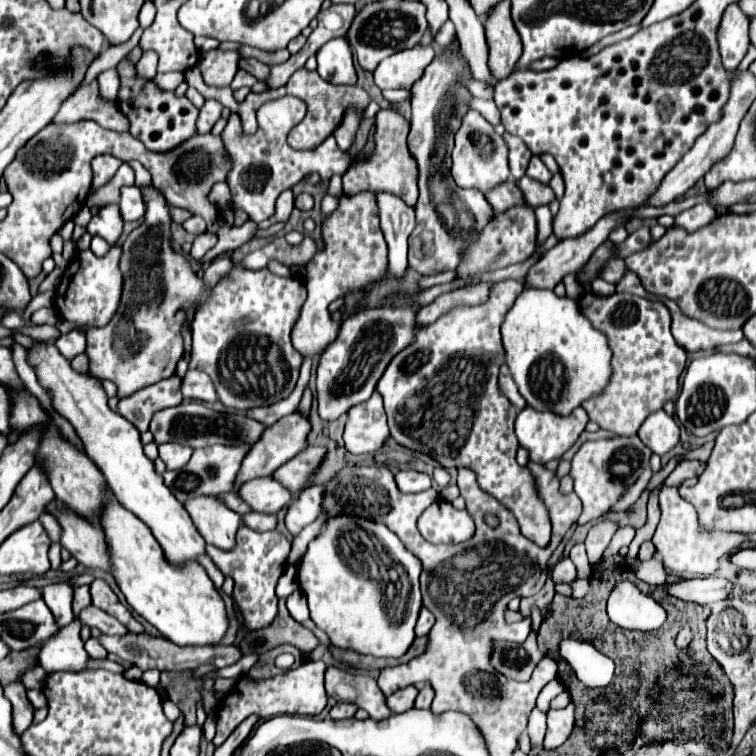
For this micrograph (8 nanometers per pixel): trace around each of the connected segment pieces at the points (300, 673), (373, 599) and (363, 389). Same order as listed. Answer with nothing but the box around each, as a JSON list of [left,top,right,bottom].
[[213,661,327,747],[297,517,421,659],[317,309,415,421]]

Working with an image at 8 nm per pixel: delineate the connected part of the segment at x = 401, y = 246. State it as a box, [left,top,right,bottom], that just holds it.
[377,193,415,279]

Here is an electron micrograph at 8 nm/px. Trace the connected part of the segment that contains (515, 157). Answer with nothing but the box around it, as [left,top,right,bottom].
[503,133,531,181]

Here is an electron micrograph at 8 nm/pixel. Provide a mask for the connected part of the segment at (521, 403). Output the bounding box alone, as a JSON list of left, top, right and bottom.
[499,365,527,409]

